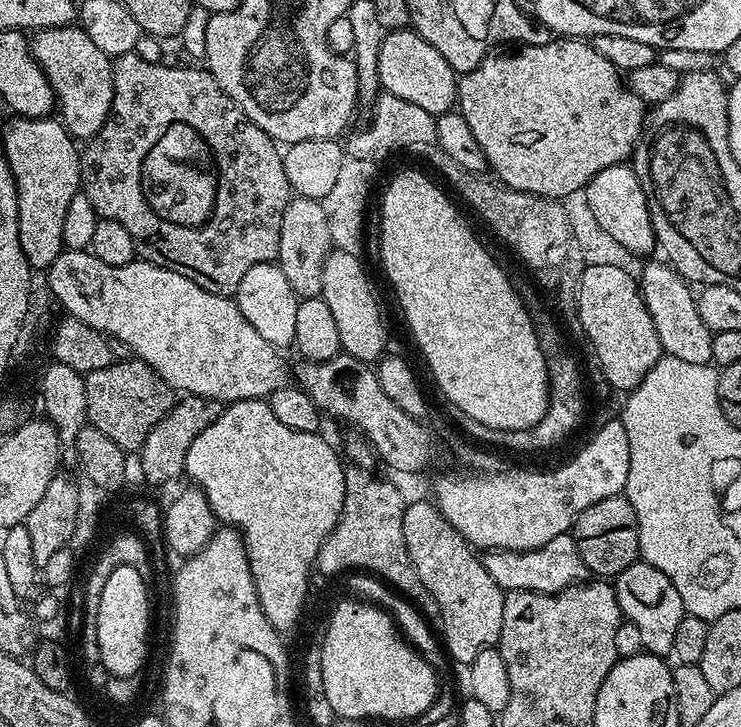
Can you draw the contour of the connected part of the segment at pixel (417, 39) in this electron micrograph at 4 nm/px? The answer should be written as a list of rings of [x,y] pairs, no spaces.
[[[415,30],[385,35],[378,50],[378,74],[383,91],[405,102],[414,102],[414,106],[422,106],[422,110],[434,117],[457,107],[458,74],[448,65],[446,58],[442,58],[442,54],[438,54],[438,50],[434,50],[434,46],[430,46],[430,42],[423,40]]]

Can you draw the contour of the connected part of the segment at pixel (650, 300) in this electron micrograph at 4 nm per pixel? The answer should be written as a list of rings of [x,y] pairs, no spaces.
[[[659,263],[646,265],[644,273],[639,273],[638,283],[646,310],[650,310],[650,318],[654,318],[654,330],[658,330],[663,355],[682,358],[682,362],[712,364],[710,342],[713,333],[698,315],[696,297],[689,281],[683,280],[671,264]]]

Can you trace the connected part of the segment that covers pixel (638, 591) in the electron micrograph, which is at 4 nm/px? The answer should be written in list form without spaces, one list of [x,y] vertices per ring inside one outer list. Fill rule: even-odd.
[[[637,562],[626,566],[626,570],[615,576],[614,587],[623,619],[638,626],[644,651],[652,656],[671,657],[678,622],[682,622],[686,614],[674,582],[670,582],[670,578],[666,578],[658,566]]]

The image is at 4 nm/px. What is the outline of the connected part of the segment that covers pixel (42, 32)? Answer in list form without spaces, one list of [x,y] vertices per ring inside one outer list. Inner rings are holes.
[[[79,26],[39,29],[31,37],[30,43],[34,58],[38,66],[42,66],[56,95],[56,108],[64,128],[77,141],[91,140],[98,130],[102,130],[112,109],[112,60],[102,54],[98,46],[94,46],[94,41]]]

